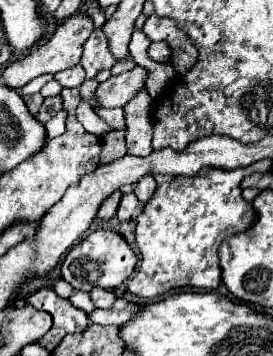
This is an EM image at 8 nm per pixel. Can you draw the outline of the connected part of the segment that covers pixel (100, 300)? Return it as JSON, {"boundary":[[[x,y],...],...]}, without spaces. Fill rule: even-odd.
{"boundary":[[[93,288],[89,292],[89,296],[91,296],[91,300],[93,300],[93,304],[97,308],[111,308],[111,304],[115,300],[115,294],[109,292],[109,290],[105,290],[105,288]]]}

